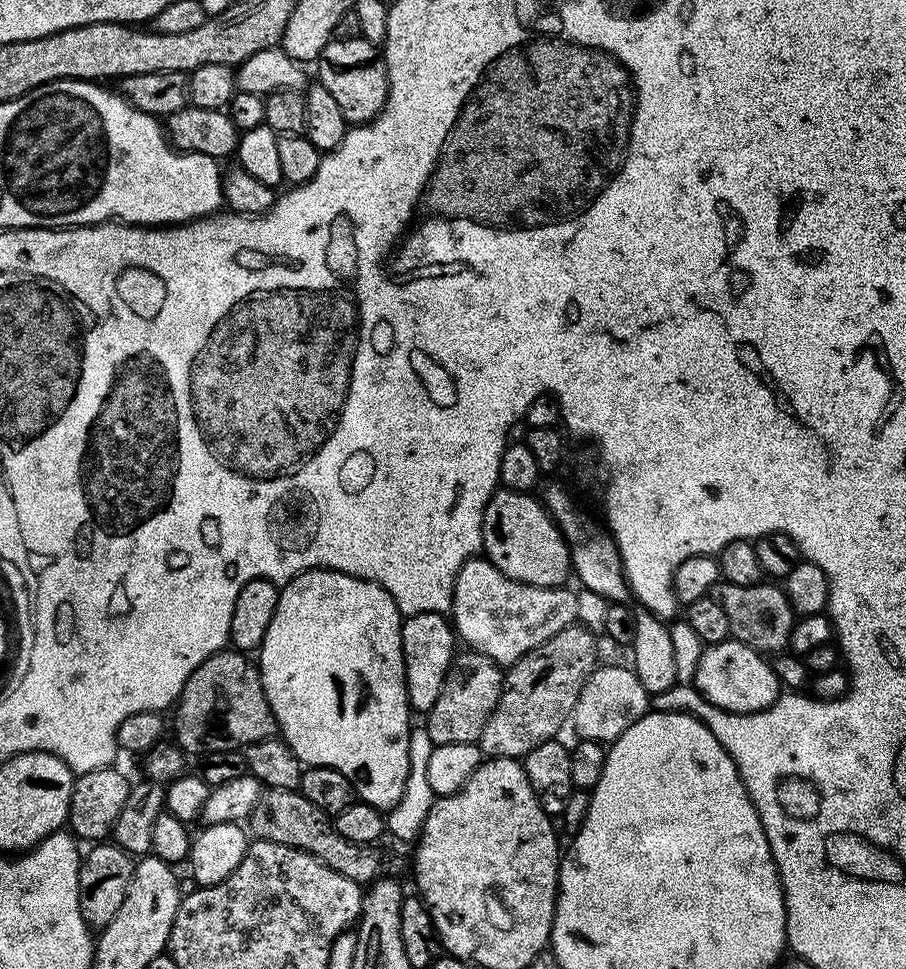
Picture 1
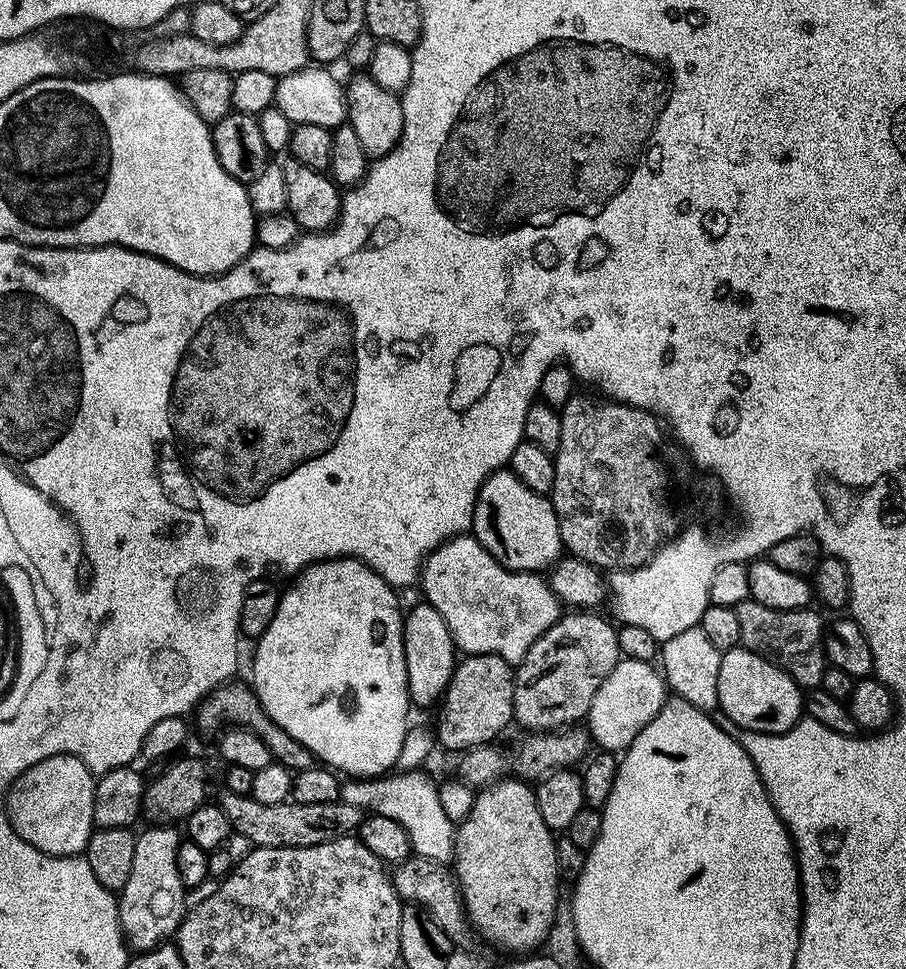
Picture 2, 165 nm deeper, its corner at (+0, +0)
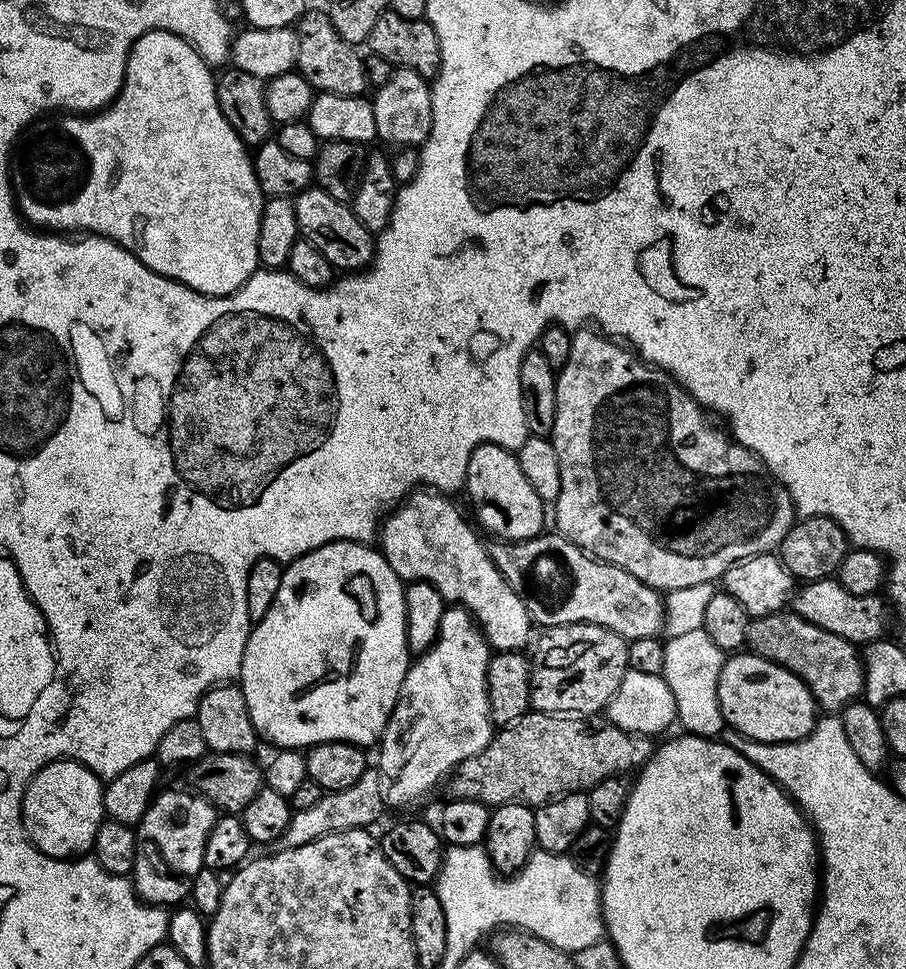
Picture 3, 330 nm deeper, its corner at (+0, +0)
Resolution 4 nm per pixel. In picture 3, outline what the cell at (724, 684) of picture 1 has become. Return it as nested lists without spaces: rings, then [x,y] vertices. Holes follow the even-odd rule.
[[[744,650],[725,659],[722,674],[718,674],[718,706],[722,710],[725,725],[738,730],[742,736],[763,744],[781,744],[787,740],[800,740],[812,733],[818,719],[816,699],[810,694],[807,684],[802,683],[790,670],[778,666],[761,656]]]

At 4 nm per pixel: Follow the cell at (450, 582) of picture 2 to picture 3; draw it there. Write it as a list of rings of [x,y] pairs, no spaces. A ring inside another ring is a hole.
[[[435,490],[413,491],[412,495],[383,521],[378,532],[379,551],[383,552],[386,562],[390,562],[390,570],[394,570],[394,574],[398,574],[401,580],[426,582],[434,586],[434,590],[438,590],[438,594],[442,594],[442,598],[449,605],[465,608],[480,625],[489,649],[496,652],[519,652],[527,649],[528,635],[532,628],[534,629],[534,621],[528,613],[524,599],[512,589],[506,578],[502,578],[498,566],[494,566],[490,558],[485,541],[482,542],[476,537],[477,529],[471,523],[468,525],[463,514],[448,500],[451,499],[447,495]]]

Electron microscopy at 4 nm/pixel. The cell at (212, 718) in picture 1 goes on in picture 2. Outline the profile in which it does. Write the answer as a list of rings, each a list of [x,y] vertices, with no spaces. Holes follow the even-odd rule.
[[[236,683],[221,684],[219,688],[214,689],[210,695],[205,696],[200,701],[194,712],[197,726],[204,732],[217,731],[216,733],[231,727],[245,728],[254,734],[258,734],[258,738],[262,738],[262,742],[266,742],[266,750],[270,750],[275,763],[291,770],[293,773],[313,767],[314,757],[312,752],[306,746],[302,746],[302,742],[290,738],[290,734],[286,734],[286,730],[282,730],[282,726],[278,726],[270,719],[262,706],[262,702],[256,697],[253,688],[247,683]]]

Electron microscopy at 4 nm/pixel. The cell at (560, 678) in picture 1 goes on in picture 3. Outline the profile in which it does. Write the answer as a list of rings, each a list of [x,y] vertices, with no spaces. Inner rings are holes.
[[[567,624],[543,633],[532,661],[531,707],[538,712],[596,714],[607,709],[618,682],[630,671],[624,637],[597,624]]]

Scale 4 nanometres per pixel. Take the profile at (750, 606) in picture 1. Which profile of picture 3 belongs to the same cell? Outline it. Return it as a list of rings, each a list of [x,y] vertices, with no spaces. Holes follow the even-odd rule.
[[[791,610],[749,619],[746,638],[747,651],[790,670],[807,684],[817,709],[825,713],[839,713],[863,693],[864,662],[857,645],[830,630],[822,630],[822,626],[814,626],[814,622],[806,622],[806,618],[798,618]]]

